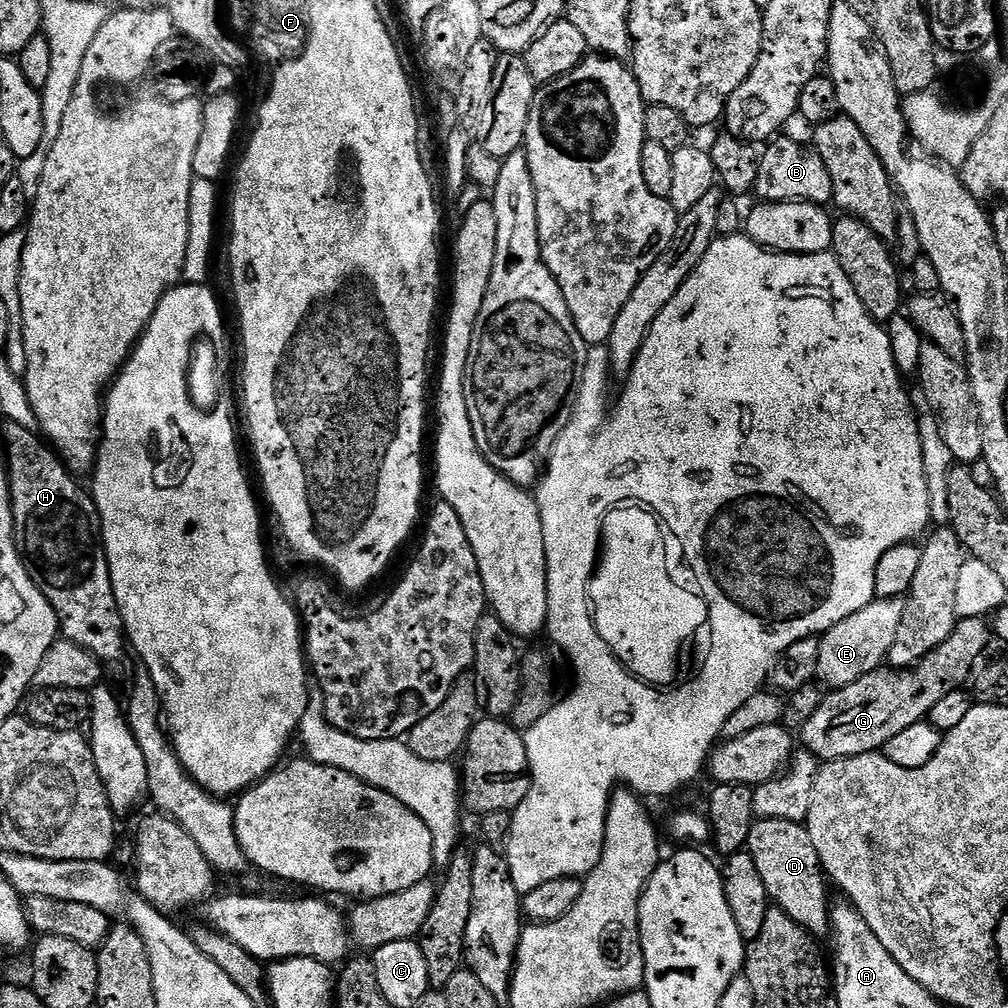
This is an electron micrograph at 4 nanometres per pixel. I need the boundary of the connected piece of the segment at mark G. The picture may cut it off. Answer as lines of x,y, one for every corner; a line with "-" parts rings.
985,617
957,619
950,638
946,638
946,642
942,642
942,646
935,648
920,663
903,670
897,670
891,666
881,666
875,672
866,674
862,678
850,682
844,688
835,689
825,695
818,714
814,714
814,718
810,718
810,722
806,722
804,727
799,729
799,739
800,736
804,739
803,747
820,762
854,758
867,752
880,752
884,745
890,742
890,738
894,738
894,734
902,734
902,730
910,730
910,726
931,717
934,706
938,706
938,702
942,702
942,698
946,698
946,694
961,691
967,685
964,683
968,679
968,683
973,679
974,669
977,667
976,659
987,650
988,643
993,643
993,640
994,633

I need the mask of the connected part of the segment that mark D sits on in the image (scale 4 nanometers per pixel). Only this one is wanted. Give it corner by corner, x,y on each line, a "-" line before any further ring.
757,819
750,830
746,850
754,858
754,866
758,866
758,875
766,886
769,901
790,914
790,918
812,936
827,937
830,932
829,885
807,827
798,822

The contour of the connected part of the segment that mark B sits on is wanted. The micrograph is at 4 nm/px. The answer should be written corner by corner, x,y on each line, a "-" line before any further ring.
776,138
759,157
758,178
754,189
755,199
760,202
777,204
787,200
801,200
821,206
832,204
830,174
826,171
826,162
816,153
815,147
807,143
799,144
796,140

